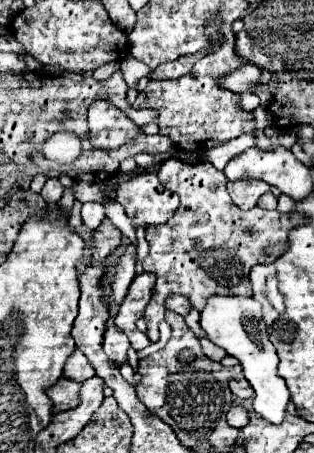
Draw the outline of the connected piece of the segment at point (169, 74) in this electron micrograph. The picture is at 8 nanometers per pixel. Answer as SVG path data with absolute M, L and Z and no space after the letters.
M197 54L179 57L175 61L161 64L149 74L151 80L177 79L189 73L197 61Z

